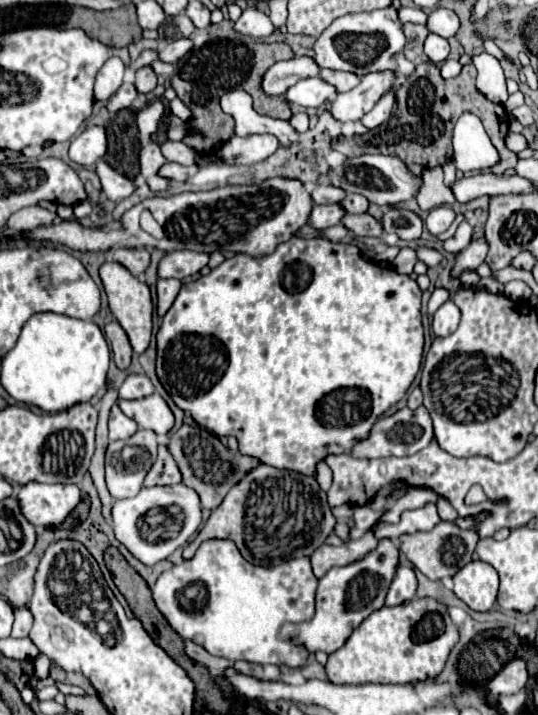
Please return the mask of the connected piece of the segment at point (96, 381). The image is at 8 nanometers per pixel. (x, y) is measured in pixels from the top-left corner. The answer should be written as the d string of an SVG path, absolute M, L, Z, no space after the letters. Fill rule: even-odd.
M37 313L25 325L15 347L3 359L1 385L15 399L47 413L89 401L105 389L111 351L103 331L93 321L57 313Z

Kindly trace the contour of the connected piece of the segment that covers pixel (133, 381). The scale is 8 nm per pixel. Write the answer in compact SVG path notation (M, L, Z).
M131 373L127 375L125 383L119 387L119 397L121 399L141 399L141 397L149 397L153 391L155 391L153 383L145 373L141 375Z

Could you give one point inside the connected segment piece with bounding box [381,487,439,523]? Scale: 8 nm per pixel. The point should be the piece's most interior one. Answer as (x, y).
(414, 497)

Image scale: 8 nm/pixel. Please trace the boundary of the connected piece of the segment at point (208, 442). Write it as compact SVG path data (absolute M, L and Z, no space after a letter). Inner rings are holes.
M181 425L181 429L177 429L175 433L169 435L167 447L183 475L183 483L199 493L201 505L205 509L217 507L223 501L229 487L237 481L235 475L231 473L231 455L227 451L227 447L219 441L219 437L215 437L213 433L209 433L203 427Z

